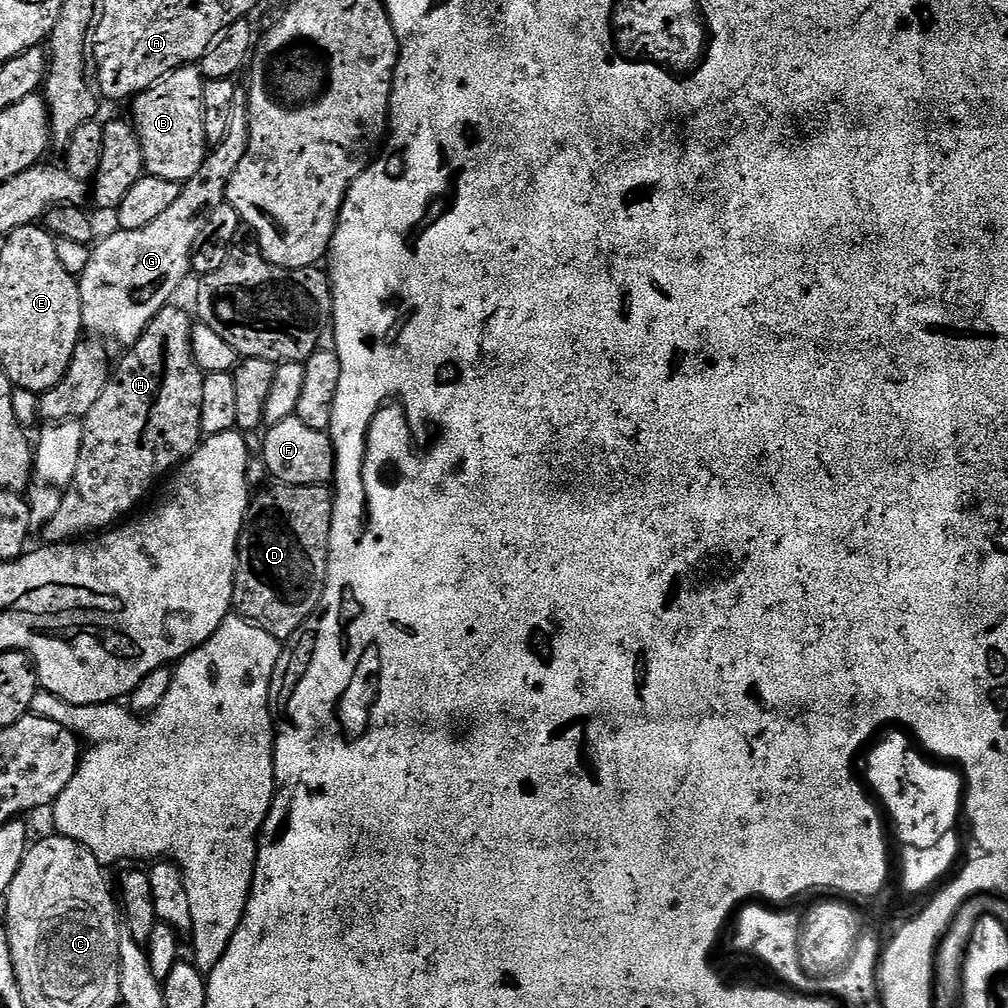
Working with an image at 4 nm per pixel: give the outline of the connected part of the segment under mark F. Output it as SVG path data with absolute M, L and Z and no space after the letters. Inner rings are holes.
M293 415L269 427L264 433L264 464L273 476L273 481L294 486L328 486L333 483L336 475L336 448L327 432L313 430Z

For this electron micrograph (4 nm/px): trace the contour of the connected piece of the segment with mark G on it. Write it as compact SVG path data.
M240 90L232 103L226 138L222 138L222 142L209 151L208 157L202 162L202 170L198 170L194 178L183 181L178 199L161 216L154 218L150 226L142 226L142 230L115 230L92 248L92 257L86 264L86 270L78 277L78 283L82 298L82 322L93 337L103 338L108 342L113 340L116 344L124 344L123 346L135 344L150 321L171 301L168 299L183 286L184 279L192 272L192 251L198 242L198 234L202 234L206 218L210 218L210 214L214 214L218 206L226 203L228 183L230 178L234 178L234 170L238 170L238 162L246 158L249 138L248 93Z

